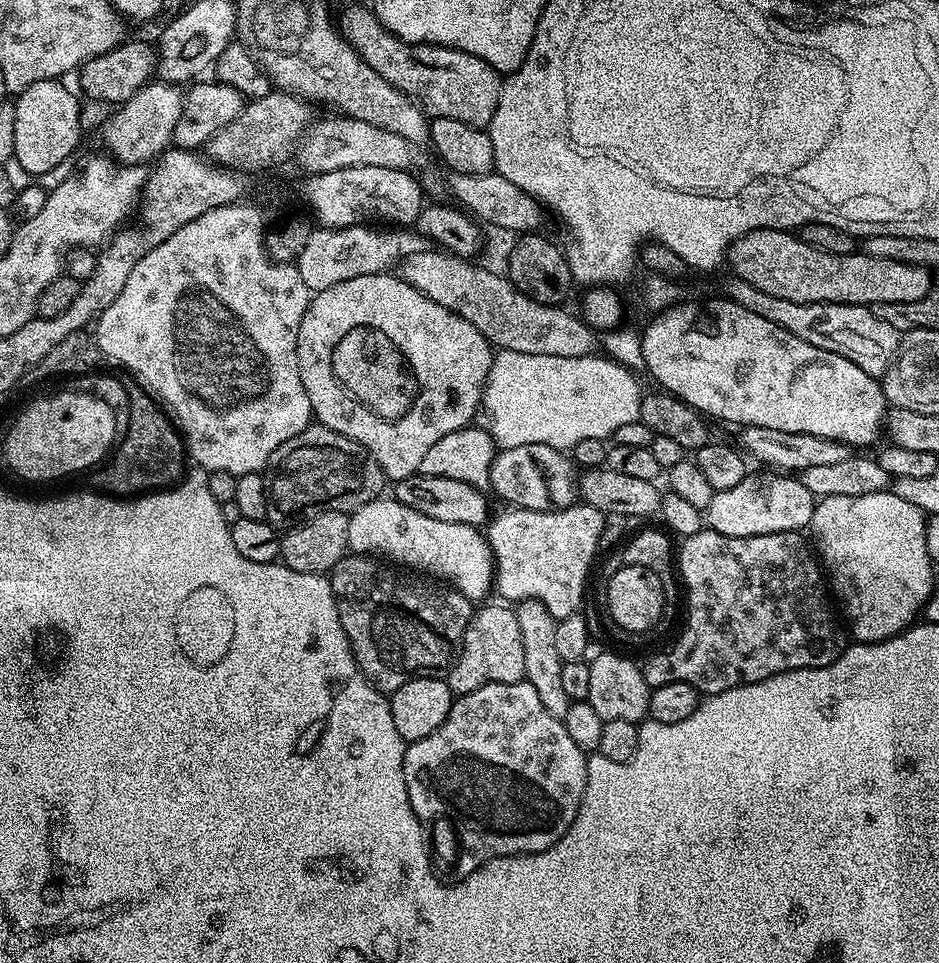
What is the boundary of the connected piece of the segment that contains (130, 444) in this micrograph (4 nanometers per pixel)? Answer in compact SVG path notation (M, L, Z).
M131 378L125 379L124 385L130 398L130 422L106 462L95 469L95 487L109 496L132 498L175 485L185 471L186 449L176 425L158 401Z

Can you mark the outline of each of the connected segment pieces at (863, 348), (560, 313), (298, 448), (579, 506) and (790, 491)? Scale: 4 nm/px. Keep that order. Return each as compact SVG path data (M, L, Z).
M732 274L728 278L723 292L727 299L733 300L738 306L746 306L746 310L754 310L754 314L762 314L762 318L770 318L774 326L790 330L790 334L802 338L802 342L810 342L810 346L818 346L818 350L830 350L842 358L850 358L850 362L854 362L854 366L862 366L866 374L883 377L900 349L902 333L890 326L890 322L878 318L871 307L863 304L786 302L786 298L774 298L774 294L762 294L762 290L754 290L754 286L738 276Z
M425 250L410 254L399 265L398 275L414 286L414 290L426 294L430 302L438 302L438 306L446 306L446 310L466 318L493 349L550 354L554 358L582 358L597 351L597 333L579 315L571 316L564 306L534 302L534 298L519 292L507 275L500 273L499 276L488 268L479 268L476 262L454 252Z
M319 422L309 424L306 430L302 430L302 434L294 434L290 442L282 442L282 446L278 446L274 454L270 454L263 477L268 487L269 505L275 511L277 508L284 516L300 516L296 518L307 518L326 510L351 514L356 509L366 506L366 502L381 499L383 492L380 491L383 490L384 484L386 485L384 472L363 446Z
M577 502L571 508L562 508L551 512L535 512L534 510L526 510L525 508L515 506L509 507L504 511L508 512L500 512L497 516L495 513L486 525L486 539L488 545L492 547L492 558L494 561L495 591L497 593L500 591L505 596L505 598L503 597L505 601L512 600L508 602L519 602L521 600L537 600L542 602L542 606L546 606L548 613L556 620L577 615L581 611L580 603L584 600L584 583L588 580L588 571L592 568L592 559L595 558L596 554L598 555L599 535L602 534L605 513L599 512L594 506L583 502Z
M749 474L745 480L738 482L738 486L732 487L730 490L713 492L710 498L710 506L706 510L707 527L713 528L718 534L726 534L734 538L778 534L779 532L800 532L807 529L812 523L817 497L812 496L810 490L806 490L806 486L802 486L802 482L795 475L764 475L768 476Z

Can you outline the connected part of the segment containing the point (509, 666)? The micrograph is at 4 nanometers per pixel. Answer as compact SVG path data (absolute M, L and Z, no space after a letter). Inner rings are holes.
M503 603L487 604L480 606L485 608L477 607L473 611L472 621L466 626L460 657L447 674L448 689L453 697L465 696L487 684L513 684L524 679L526 657L515 611Z

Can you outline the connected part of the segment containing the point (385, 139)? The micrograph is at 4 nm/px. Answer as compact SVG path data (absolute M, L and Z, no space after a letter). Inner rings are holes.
M338 114L334 118L317 119L298 145L298 160L300 156L300 164L307 169L307 173L346 170L354 166L386 166L386 170L407 172L416 170L419 166L421 145L368 122L354 120L350 116Z

